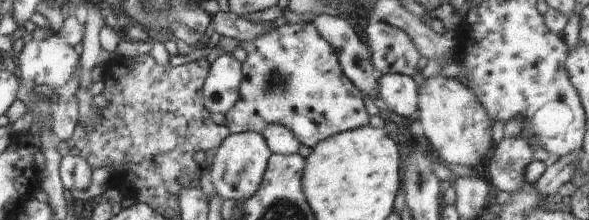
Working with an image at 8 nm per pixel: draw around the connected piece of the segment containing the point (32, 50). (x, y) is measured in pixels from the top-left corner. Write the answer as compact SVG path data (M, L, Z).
M54 33L44 40L29 40L19 54L16 71L20 83L29 89L39 85L55 89L73 78L79 60L78 47L65 44Z

